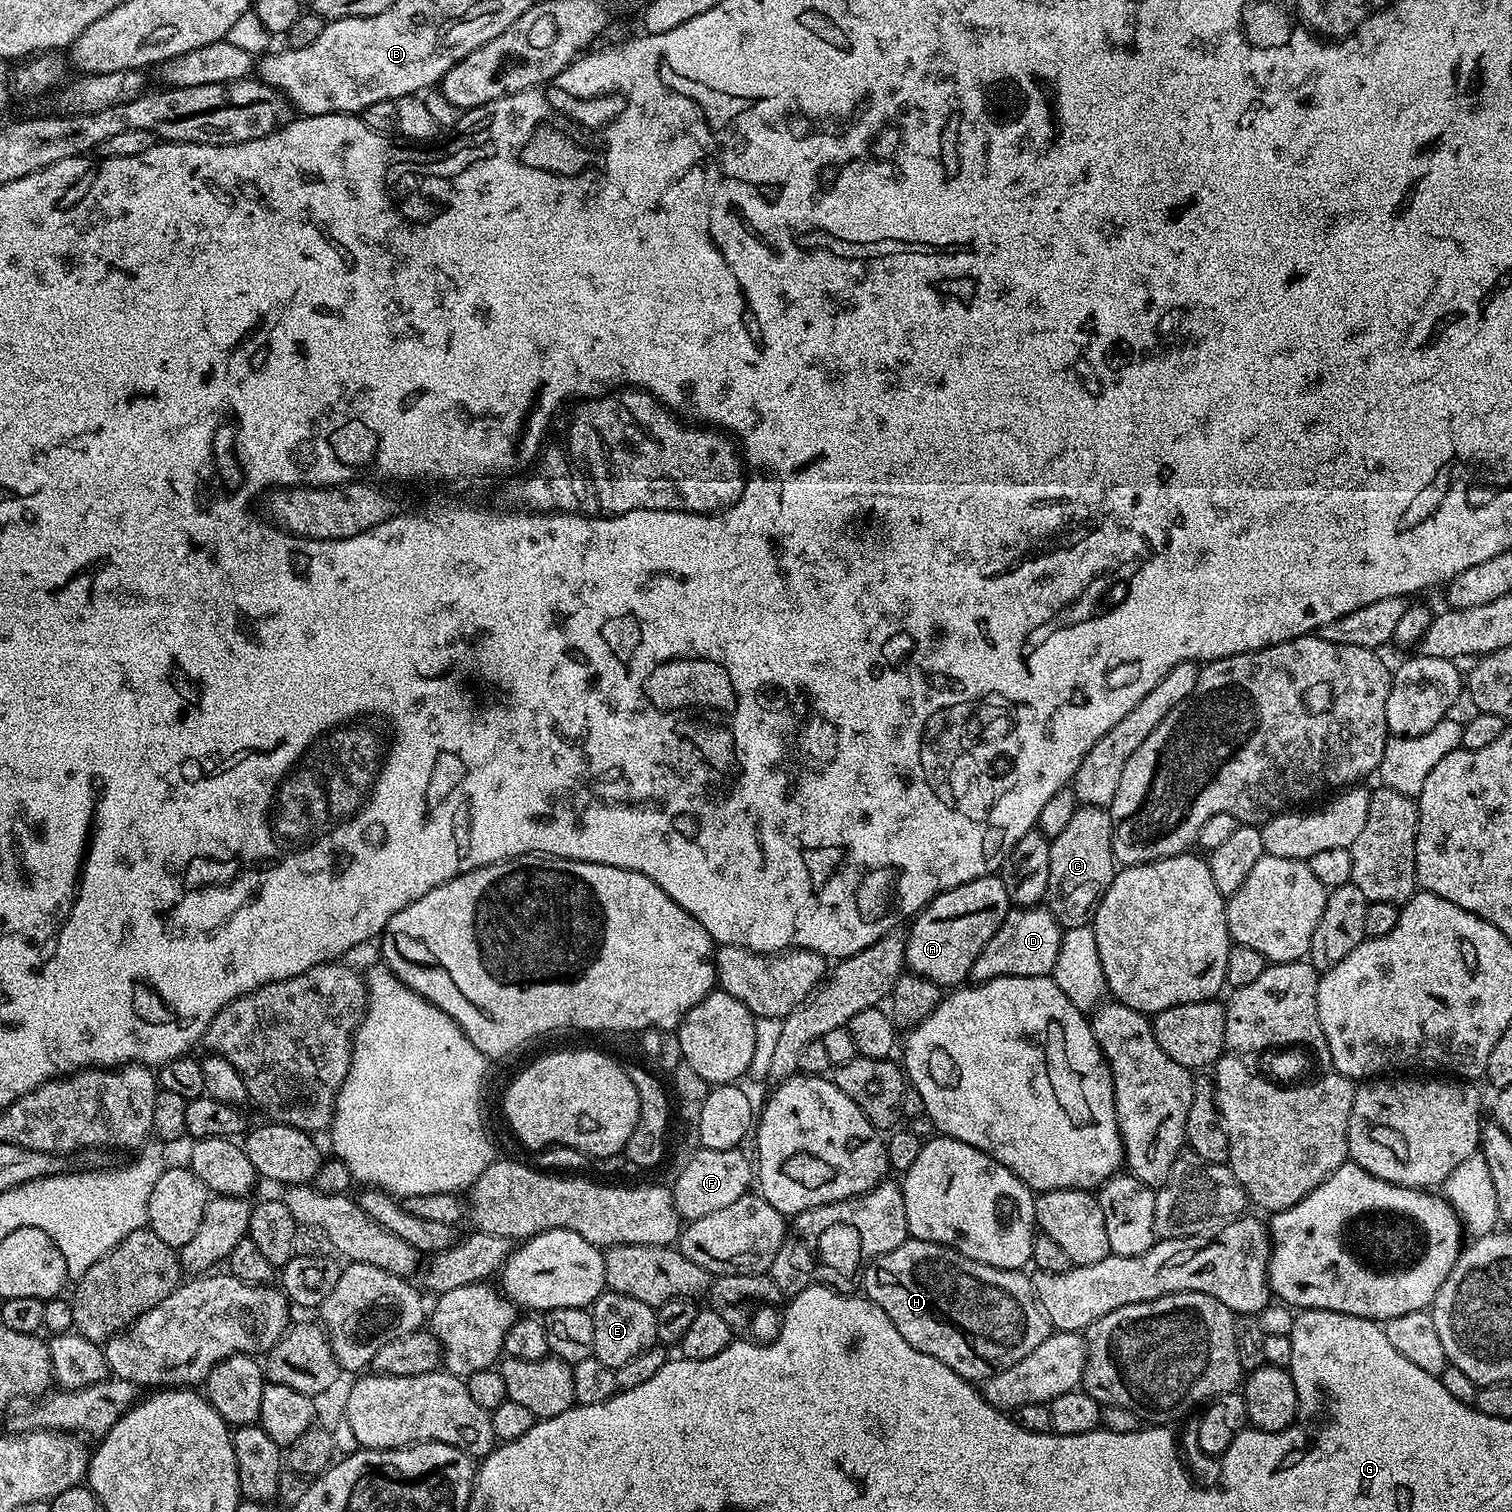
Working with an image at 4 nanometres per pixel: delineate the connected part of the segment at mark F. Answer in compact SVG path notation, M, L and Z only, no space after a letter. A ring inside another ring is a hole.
M700 1148L689 1158L688 1165L676 1176L676 1185L670 1188L672 1202L685 1221L706 1218L706 1214L714 1214L714 1210L722 1210L722 1206L730 1206L730 1202L749 1195L751 1188L748 1187L754 1184L754 1164L742 1153L740 1148Z

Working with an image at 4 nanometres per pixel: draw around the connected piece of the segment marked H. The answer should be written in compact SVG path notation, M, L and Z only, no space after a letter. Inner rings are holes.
M911 1238L904 1240L902 1246L875 1257L871 1263L862 1272L863 1295L884 1313L884 1319L892 1323L898 1334L914 1346L914 1350L930 1354L930 1358L938 1358L938 1362L950 1366L950 1370L963 1380L983 1382L995 1372L1014 1366L1014 1362L1022 1362L1022 1358L1026 1358L1030 1350L1042 1346L1044 1339L1053 1331L1052 1323L1036 1303L1031 1279L1023 1276L1023 1271L986 1266L945 1244Z

